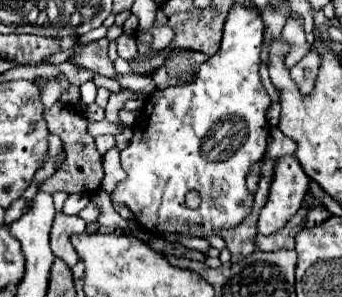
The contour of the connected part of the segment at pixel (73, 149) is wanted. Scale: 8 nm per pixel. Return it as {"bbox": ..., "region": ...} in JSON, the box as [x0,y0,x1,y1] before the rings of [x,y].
{"bbox":[38,102,104,194],"region":[[[56,102],[56,106],[52,108],[52,122],[48,122],[48,130],[52,134],[58,134],[64,150],[66,150],[66,160],[62,164],[62,168],[48,180],[44,180],[42,184],[38,184],[38,190],[54,194],[54,192],[66,192],[66,194],[94,194],[100,188],[104,170],[102,170],[102,156],[96,150],[94,138],[88,134],[88,120],[84,114],[76,114],[76,108],[72,104],[62,104]]]}

